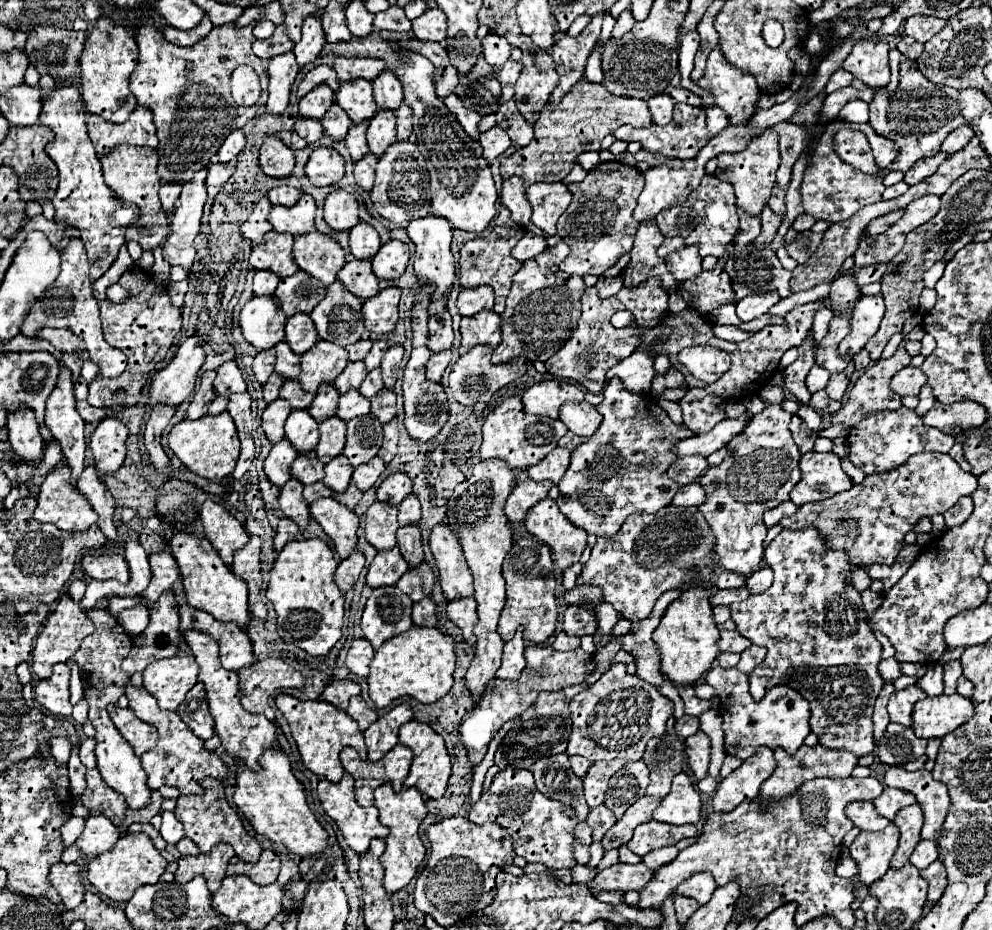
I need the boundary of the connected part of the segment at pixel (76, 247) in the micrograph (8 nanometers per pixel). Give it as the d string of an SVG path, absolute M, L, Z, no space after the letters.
M71 238L69 244L61 250L61 272L57 280L43 292L43 296L31 306L21 334L35 338L35 332L39 328L51 326L51 328L71 328L77 336L81 336L87 344L87 352L91 354L91 360L99 366L99 374L113 378L119 376L125 370L125 358L121 350L115 350L107 346L101 330L101 318L99 318L99 306L93 298L93 284L89 280L89 258L85 254L83 242L79 238Z

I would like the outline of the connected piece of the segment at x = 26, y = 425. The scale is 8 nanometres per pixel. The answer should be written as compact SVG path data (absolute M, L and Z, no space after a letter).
M21 404L15 412L7 416L7 428L9 428L9 442L21 460L37 460L43 454L43 438L39 434L39 426L35 420L35 412Z

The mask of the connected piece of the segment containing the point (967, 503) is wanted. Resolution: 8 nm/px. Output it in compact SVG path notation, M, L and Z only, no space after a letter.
M963 496L955 506L951 506L951 510L947 510L943 514L947 528L963 524L971 516L971 512L973 512L973 500L971 500L971 496Z

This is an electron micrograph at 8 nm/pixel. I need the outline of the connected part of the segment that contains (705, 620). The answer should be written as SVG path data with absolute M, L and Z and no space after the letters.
M695 586L685 590L679 600L671 602L653 634L653 640L661 658L661 674L667 676L675 686L693 686L705 672L711 670L713 660L721 654L717 648L719 630L713 620L709 592L703 586Z

